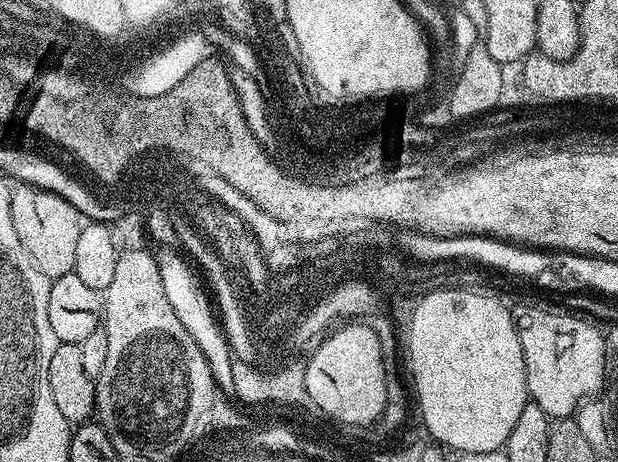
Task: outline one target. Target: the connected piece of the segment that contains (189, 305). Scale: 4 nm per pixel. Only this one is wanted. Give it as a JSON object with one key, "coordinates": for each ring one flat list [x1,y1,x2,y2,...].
{"coordinates":[[162,246,155,253,157,266,160,268,161,280,164,285,164,292,167,293,168,300,171,301,172,308,176,311,176,316,184,324,184,328,188,329,192,338,196,340,197,346,204,352,204,356,209,362,209,368,213,372,215,387,221,395,223,393,228,397,228,400,235,399,236,387,234,387,231,352,226,333,217,318,209,293,201,284,199,277,198,280,196,278,197,273,191,268,187,259,180,252,179,255,176,250,172,246]]}

